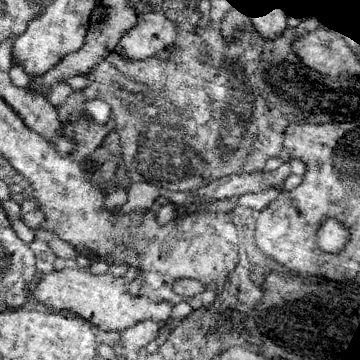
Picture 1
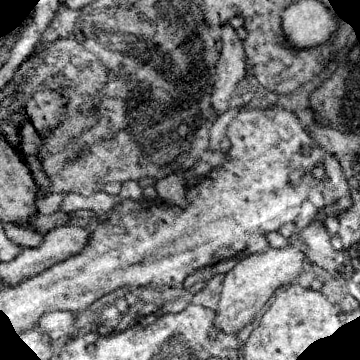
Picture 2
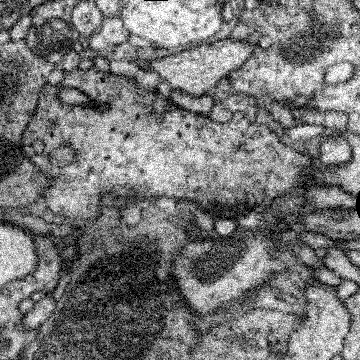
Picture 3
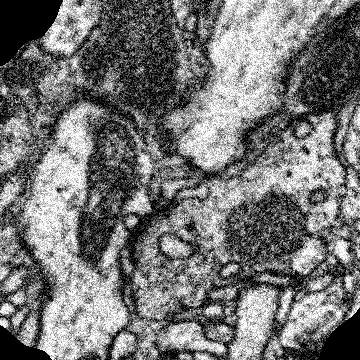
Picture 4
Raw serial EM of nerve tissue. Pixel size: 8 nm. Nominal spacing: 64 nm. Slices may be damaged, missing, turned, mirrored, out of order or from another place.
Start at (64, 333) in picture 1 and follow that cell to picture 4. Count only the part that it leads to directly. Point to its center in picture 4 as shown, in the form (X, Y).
(311, 325)

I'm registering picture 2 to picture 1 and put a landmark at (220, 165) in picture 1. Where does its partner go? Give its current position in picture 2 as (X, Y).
(198, 96)

